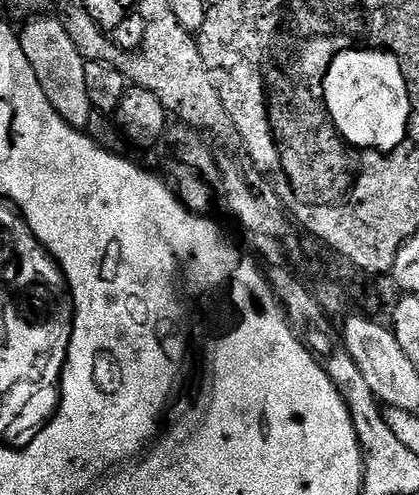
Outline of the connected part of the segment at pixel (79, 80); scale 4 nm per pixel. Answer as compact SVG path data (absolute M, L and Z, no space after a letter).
M36 17L26 24L19 40L21 49L25 49L25 57L29 57L29 65L33 65L33 73L37 73L37 81L41 81L41 89L45 89L45 97L49 97L49 105L57 109L57 113L71 127L86 128L92 113L89 101L89 89L85 89L85 62L72 38L65 33L63 24L55 17Z

